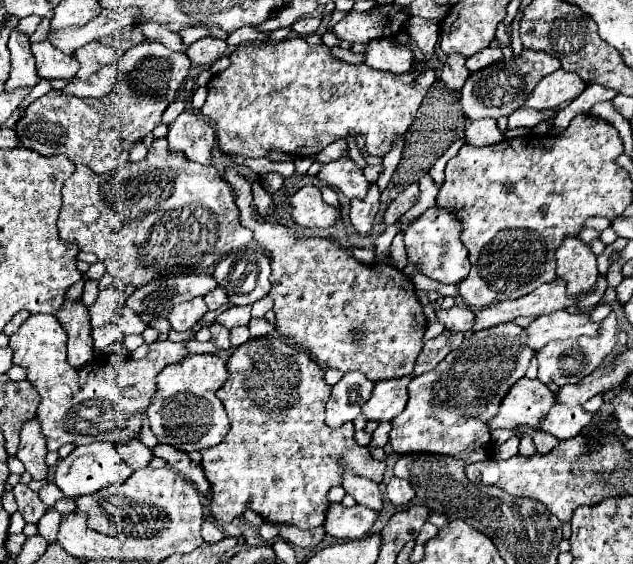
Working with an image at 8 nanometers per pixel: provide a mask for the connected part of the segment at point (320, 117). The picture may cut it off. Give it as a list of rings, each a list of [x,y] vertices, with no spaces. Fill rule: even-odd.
[[[303,37],[283,39],[277,43],[245,43],[231,55],[231,65],[211,77],[207,83],[207,101],[201,113],[215,125],[219,147],[229,155],[265,157],[271,151],[309,157],[317,155],[329,143],[347,135],[363,133],[367,137],[367,151],[371,155],[385,155],[397,139],[403,139],[415,113],[427,95],[429,87],[437,81],[437,73],[429,67],[421,69],[423,61],[415,61],[411,71],[395,75],[391,71],[377,71],[365,63],[351,65],[331,55],[327,45],[309,45]]]

